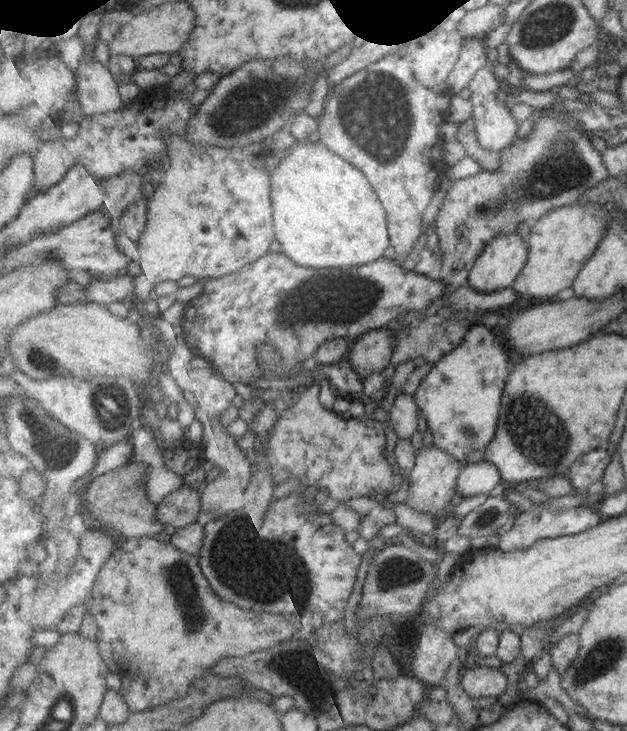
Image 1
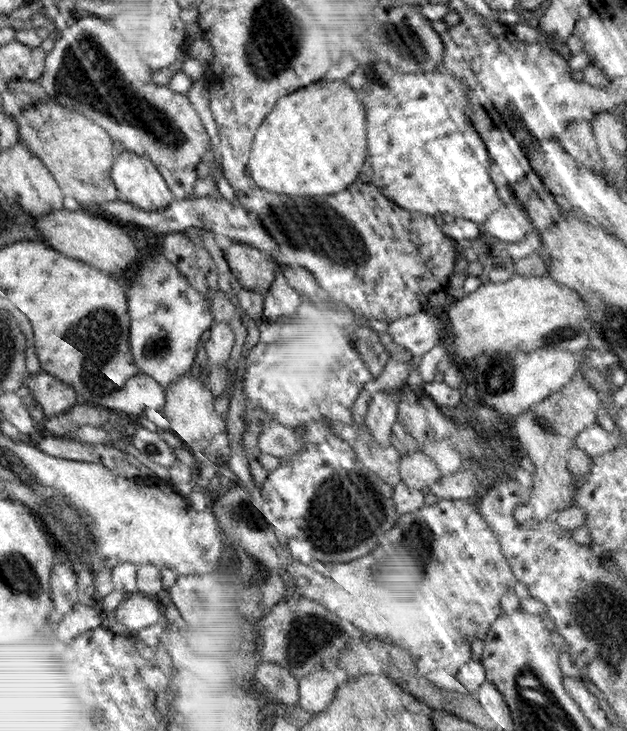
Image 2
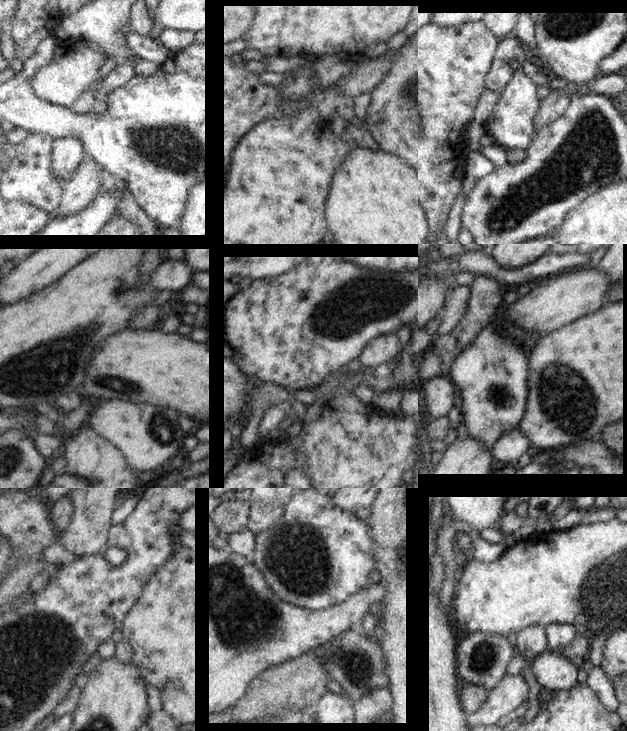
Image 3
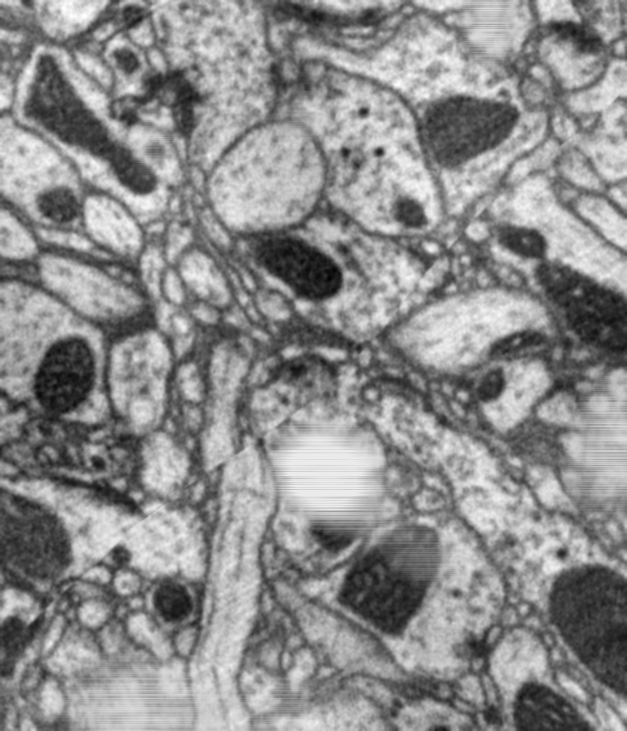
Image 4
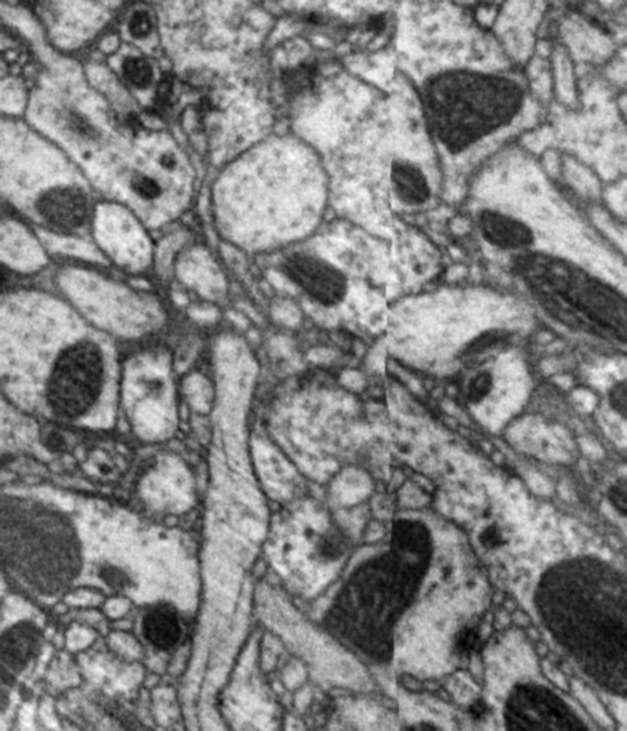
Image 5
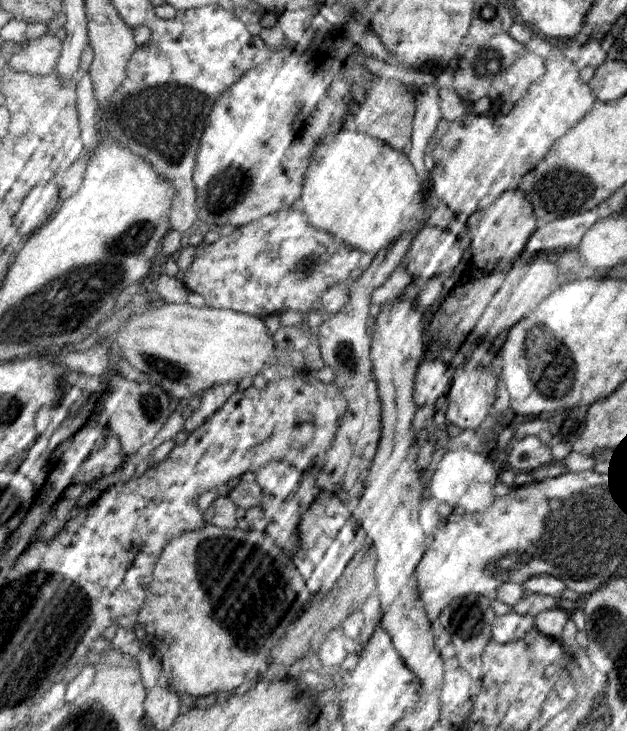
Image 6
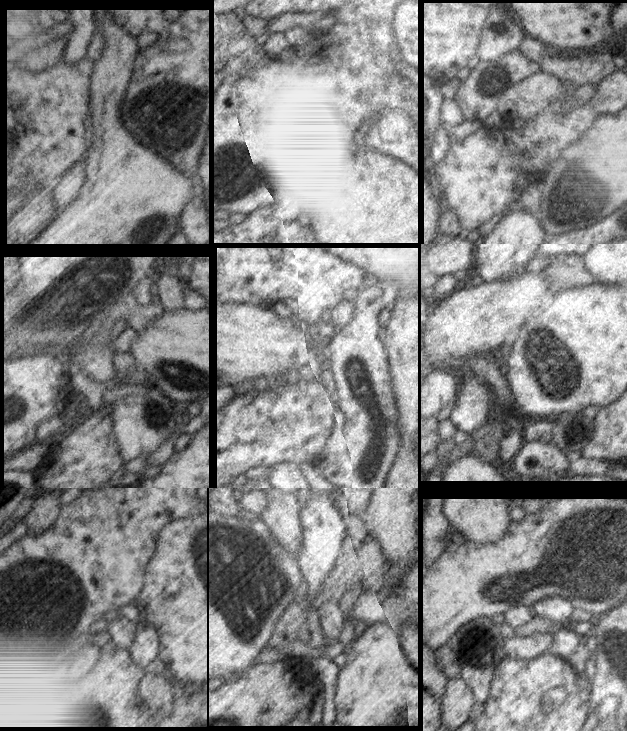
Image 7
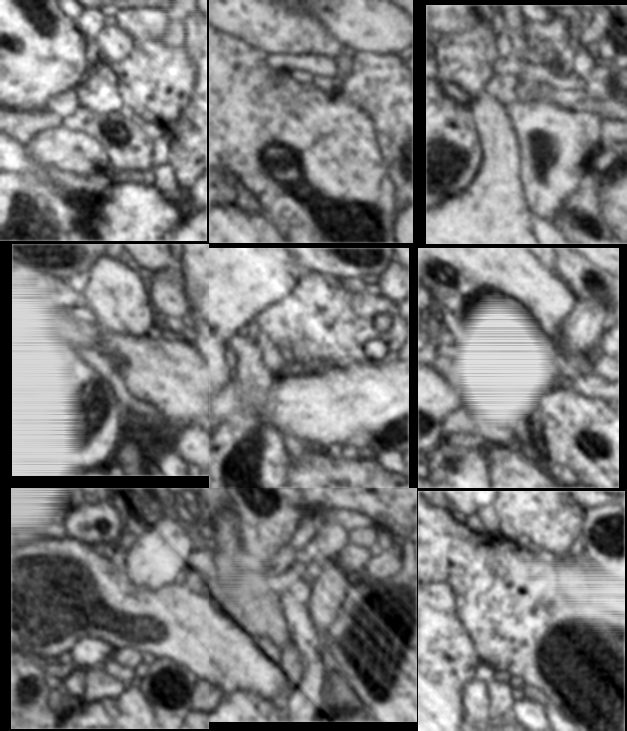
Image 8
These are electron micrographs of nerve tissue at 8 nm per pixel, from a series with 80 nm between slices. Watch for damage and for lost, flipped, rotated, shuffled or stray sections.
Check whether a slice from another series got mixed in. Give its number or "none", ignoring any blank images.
none

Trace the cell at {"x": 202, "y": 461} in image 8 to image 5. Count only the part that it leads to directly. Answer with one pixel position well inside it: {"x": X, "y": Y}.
{"x": 196, "y": 388}

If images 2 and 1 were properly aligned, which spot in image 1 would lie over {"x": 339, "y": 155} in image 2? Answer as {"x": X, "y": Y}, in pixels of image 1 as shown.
{"x": 301, "y": 227}

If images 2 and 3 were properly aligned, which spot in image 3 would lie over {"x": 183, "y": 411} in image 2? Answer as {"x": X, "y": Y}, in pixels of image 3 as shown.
{"x": 470, "y": 460}

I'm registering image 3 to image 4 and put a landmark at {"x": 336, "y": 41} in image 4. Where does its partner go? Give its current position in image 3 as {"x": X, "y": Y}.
{"x": 321, "y": 76}

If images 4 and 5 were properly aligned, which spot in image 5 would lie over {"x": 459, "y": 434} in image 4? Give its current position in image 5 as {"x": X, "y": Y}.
{"x": 450, "y": 428}

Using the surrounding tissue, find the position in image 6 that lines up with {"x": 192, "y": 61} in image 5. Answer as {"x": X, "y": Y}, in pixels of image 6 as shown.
{"x": 434, "y": 47}

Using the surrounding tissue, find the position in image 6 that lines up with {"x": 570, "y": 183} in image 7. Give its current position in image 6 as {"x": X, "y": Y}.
{"x": 561, "y": 170}

